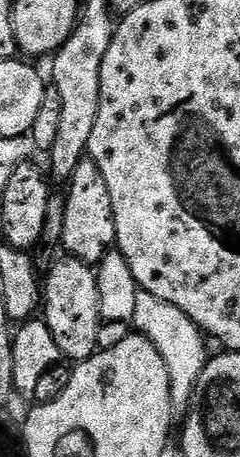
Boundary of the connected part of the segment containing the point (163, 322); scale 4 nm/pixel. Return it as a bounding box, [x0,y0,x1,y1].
[132,291,210,418]

